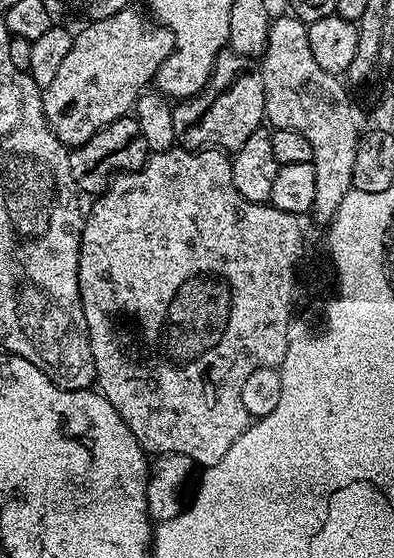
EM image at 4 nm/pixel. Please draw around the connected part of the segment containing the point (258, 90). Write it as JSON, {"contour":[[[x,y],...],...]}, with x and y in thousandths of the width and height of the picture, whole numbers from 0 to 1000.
{"contour":[[[662,129],[614,131],[574,152],[574,161],[495,213],[485,224],[459,226],[457,253],[477,267],[561,267],[602,271],[619,263],[629,242],[668,229],[673,203],[670,149]]]}

